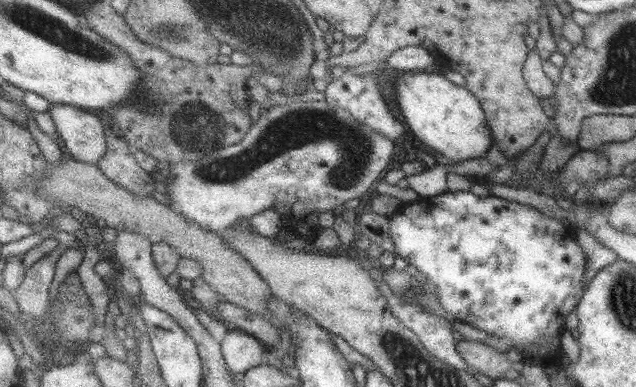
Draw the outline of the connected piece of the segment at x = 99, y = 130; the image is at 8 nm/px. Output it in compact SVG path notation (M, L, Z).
M55 103L49 104L47 112L55 123L58 136L61 136L65 143L65 150L67 150L69 158L95 165L107 152L105 128L97 116L89 114L86 110L80 110L78 107Z

